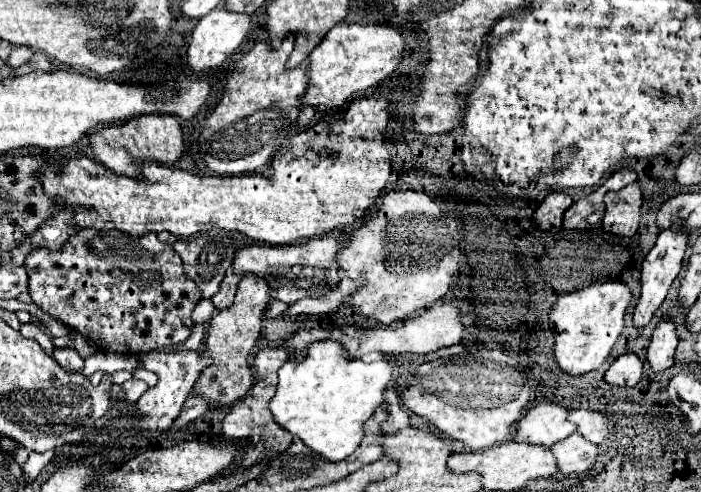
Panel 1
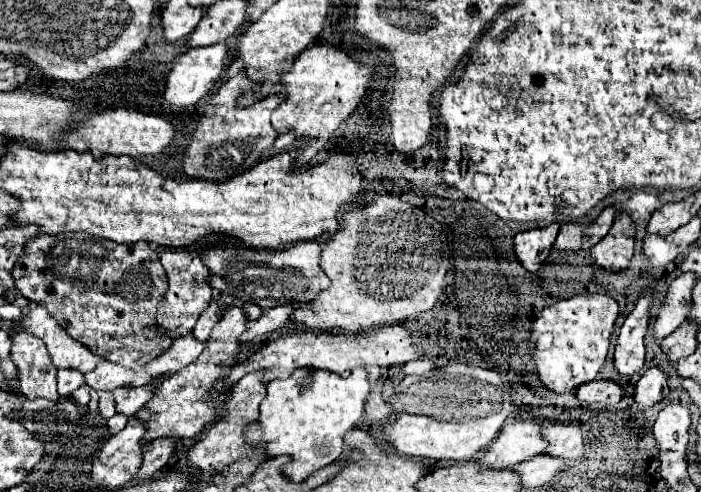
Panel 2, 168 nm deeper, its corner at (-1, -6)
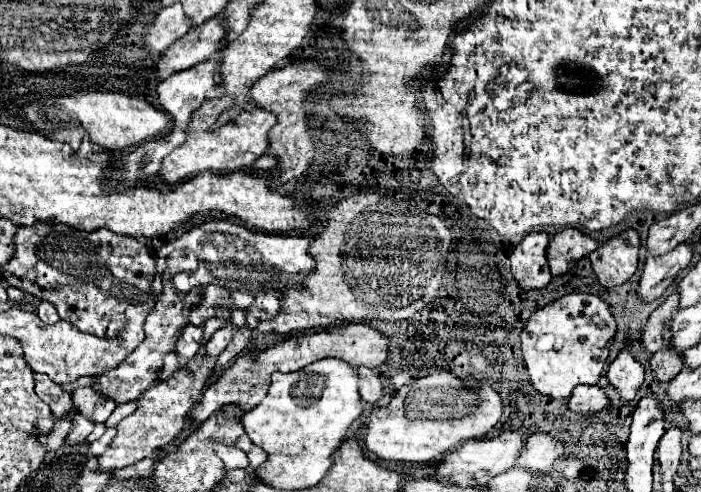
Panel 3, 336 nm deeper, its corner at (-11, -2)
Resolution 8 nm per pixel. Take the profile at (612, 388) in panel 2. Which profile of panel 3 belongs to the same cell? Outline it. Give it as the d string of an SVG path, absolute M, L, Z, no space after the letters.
M597 385L575 387L571 399L567 401L567 407L573 413L597 413L607 409L607 405L609 405L609 399Z

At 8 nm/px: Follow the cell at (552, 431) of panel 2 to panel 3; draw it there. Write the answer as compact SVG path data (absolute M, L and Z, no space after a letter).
M533 433L527 437L527 443L515 465L535 473L549 473L553 471L553 465L563 457L565 449L567 445L563 441L547 433Z

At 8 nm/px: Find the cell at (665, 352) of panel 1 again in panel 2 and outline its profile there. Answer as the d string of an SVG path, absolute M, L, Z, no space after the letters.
M653 365L653 367L647 367L643 377L637 381L635 385L635 399L641 407L641 411L649 411L657 401L665 399L669 395L669 375Z

